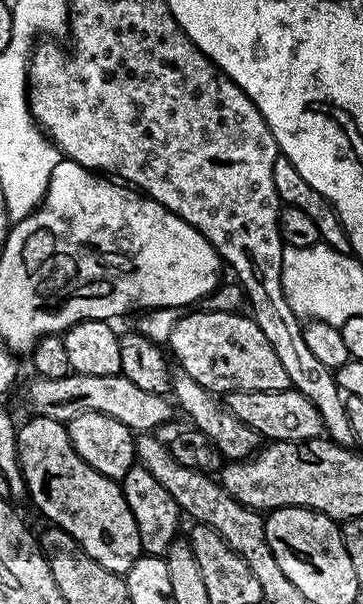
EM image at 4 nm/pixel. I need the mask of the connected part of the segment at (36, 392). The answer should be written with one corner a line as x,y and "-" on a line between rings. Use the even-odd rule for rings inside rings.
72,372
61,376
61,380
38,376
32,379
27,386
27,402
40,418
56,418
66,424
73,420
73,416
81,416
81,412
105,412
105,416
121,420
121,424
128,426
132,432
158,431
158,426
165,425
171,418
173,402
170,397
144,392
121,372
113,376
85,376

